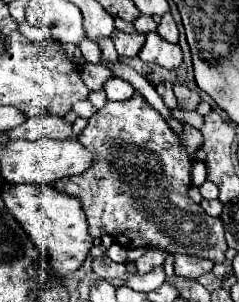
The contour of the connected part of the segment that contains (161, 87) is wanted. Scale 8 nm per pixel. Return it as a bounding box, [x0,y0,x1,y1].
[156,82,178,110]

